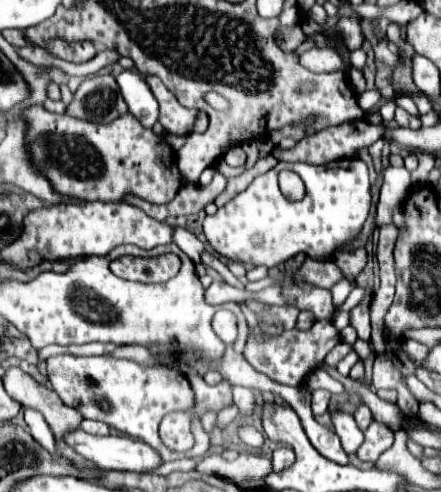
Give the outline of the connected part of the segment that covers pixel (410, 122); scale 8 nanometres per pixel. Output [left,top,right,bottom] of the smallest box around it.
[394,109,420,127]

